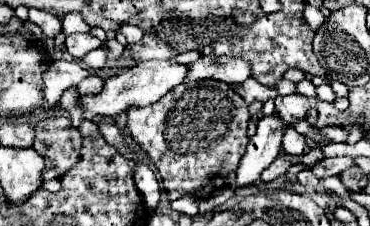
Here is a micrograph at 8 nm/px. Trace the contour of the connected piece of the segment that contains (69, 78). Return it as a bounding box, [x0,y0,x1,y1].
[44,62,94,110]

